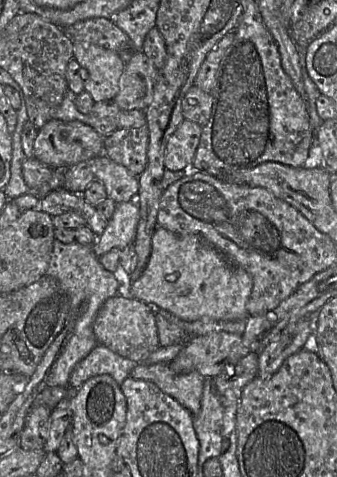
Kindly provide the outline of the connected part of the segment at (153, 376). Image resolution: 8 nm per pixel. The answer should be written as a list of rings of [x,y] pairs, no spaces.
[[[137,363],[130,377],[155,384],[164,393],[178,401],[192,416],[200,412],[205,378],[198,372],[176,374],[165,363],[151,365]]]

